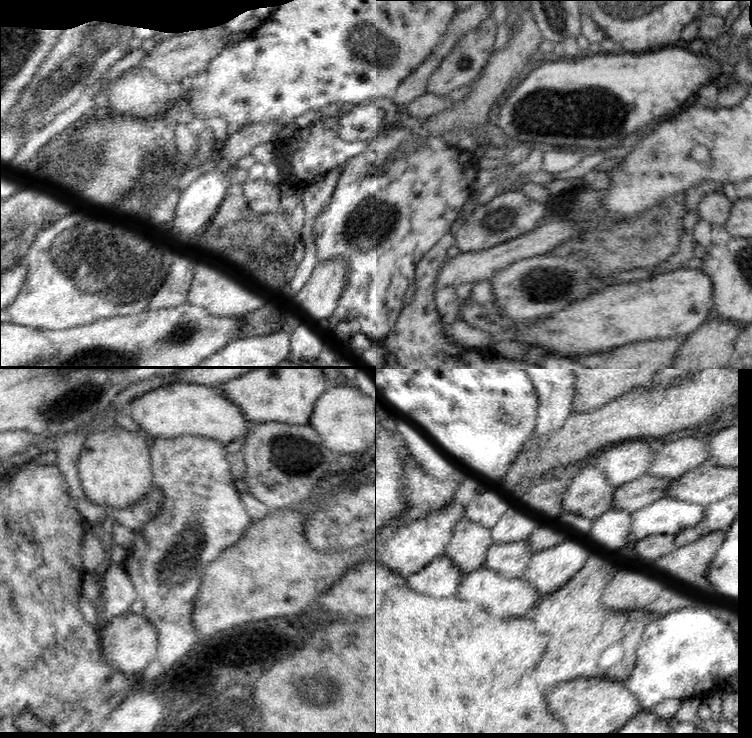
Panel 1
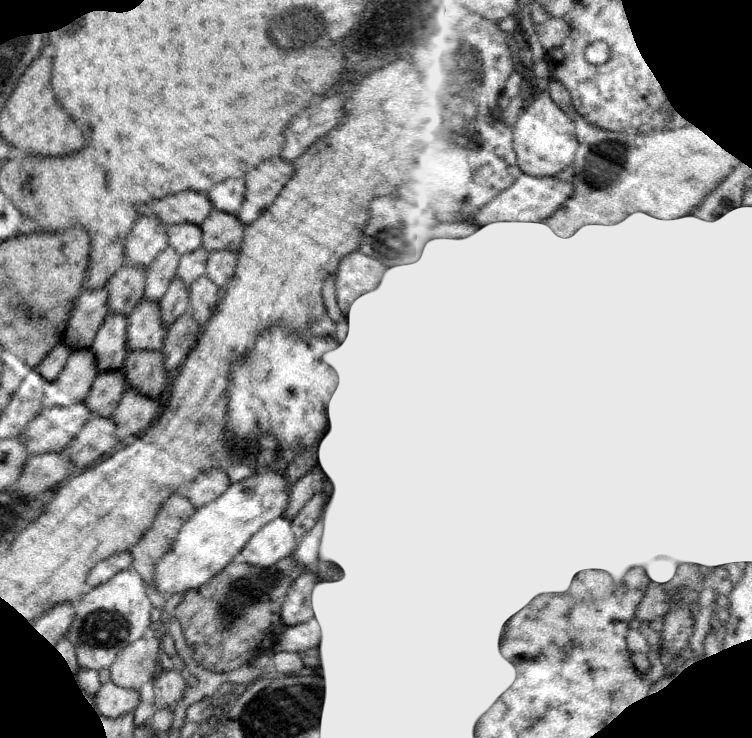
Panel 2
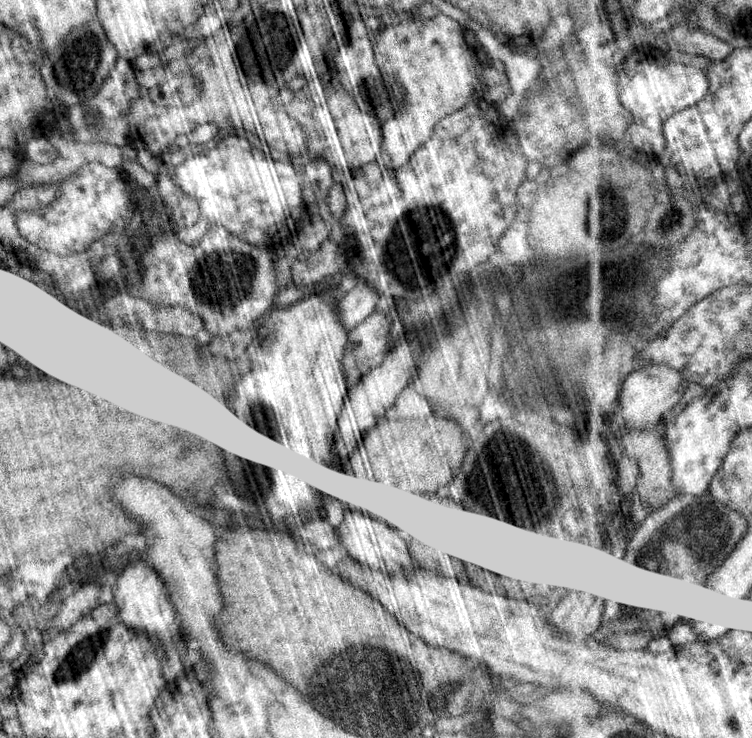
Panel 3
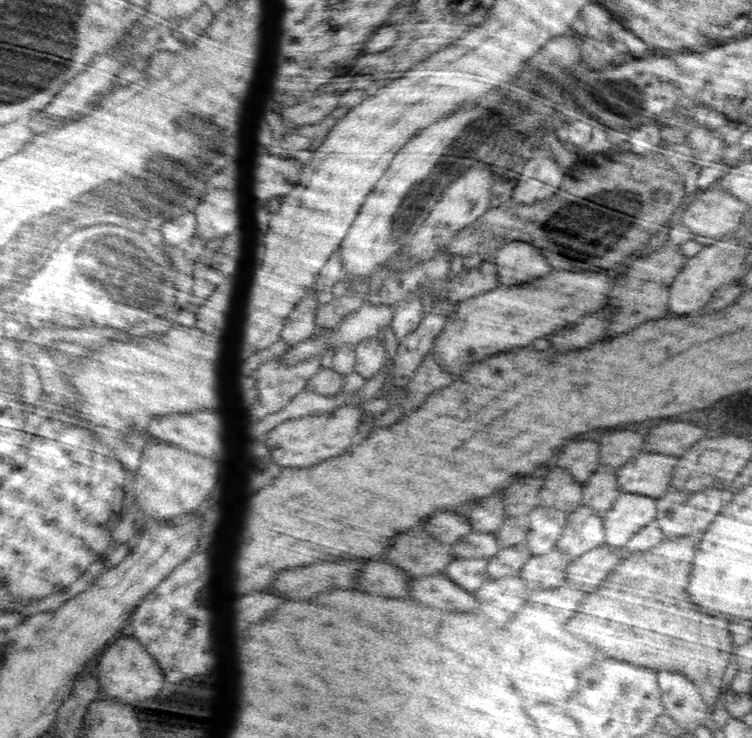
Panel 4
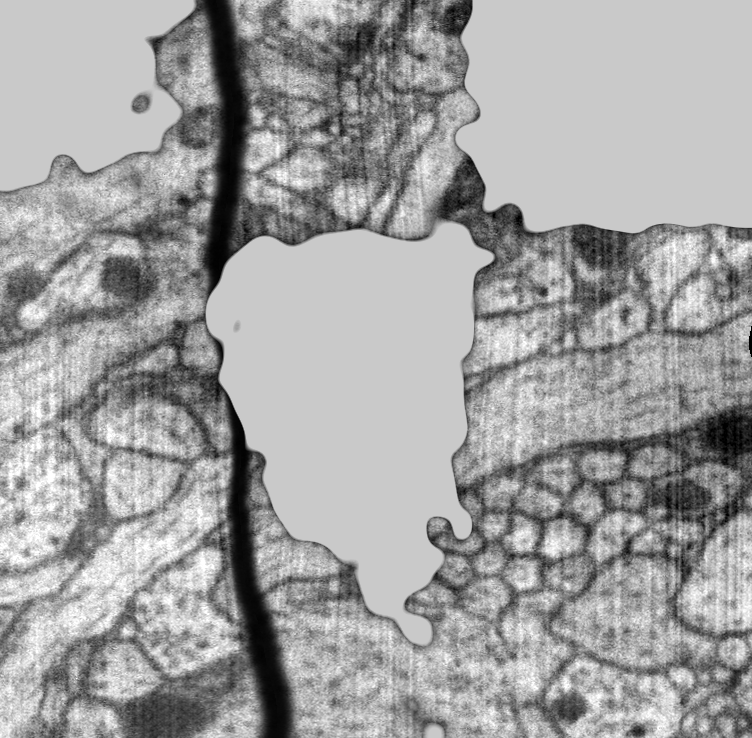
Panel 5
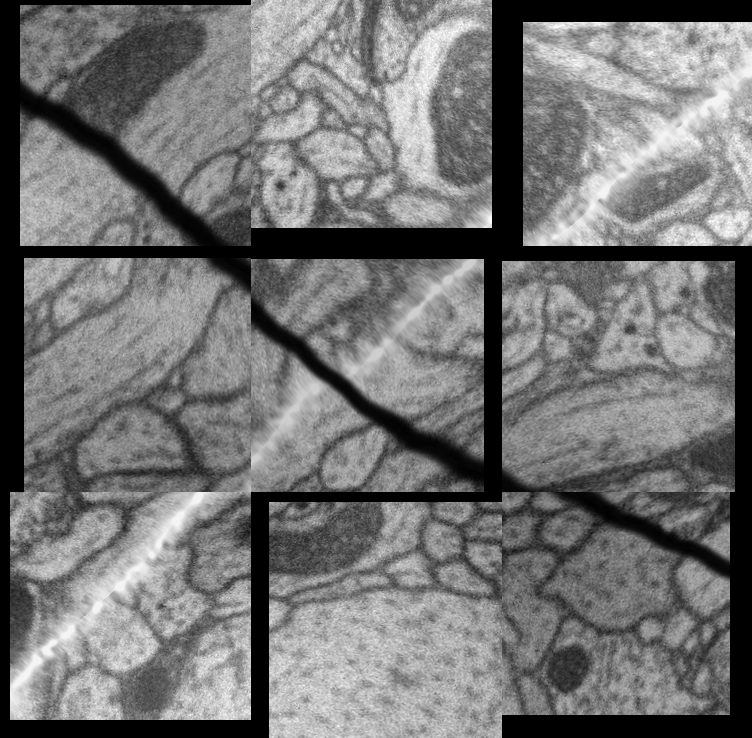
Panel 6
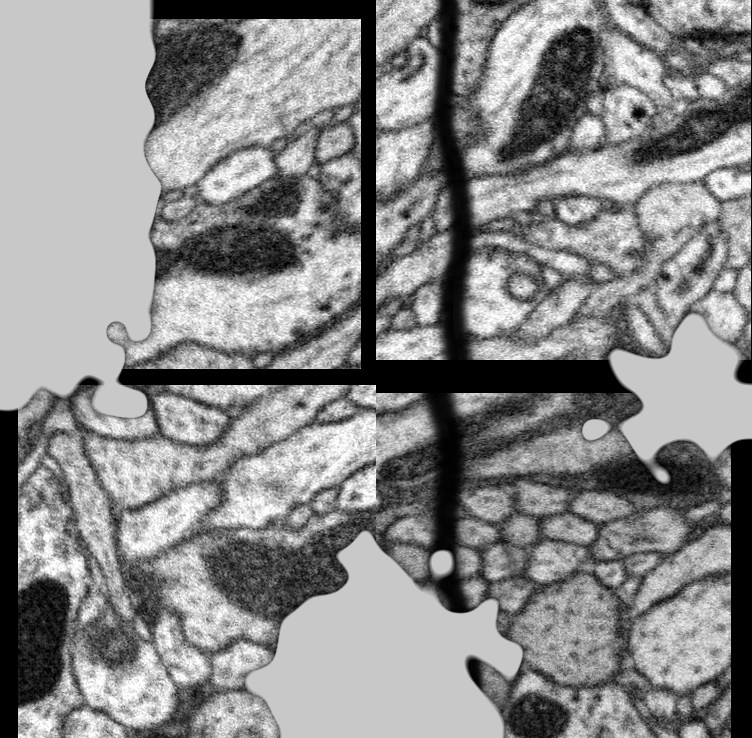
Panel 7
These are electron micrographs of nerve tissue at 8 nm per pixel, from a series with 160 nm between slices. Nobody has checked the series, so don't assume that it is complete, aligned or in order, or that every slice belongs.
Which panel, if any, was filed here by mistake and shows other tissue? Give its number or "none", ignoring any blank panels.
3

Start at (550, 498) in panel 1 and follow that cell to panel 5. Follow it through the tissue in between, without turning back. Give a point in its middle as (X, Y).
(498, 493)

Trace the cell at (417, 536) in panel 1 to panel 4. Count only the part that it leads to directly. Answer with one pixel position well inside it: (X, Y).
(301, 584)

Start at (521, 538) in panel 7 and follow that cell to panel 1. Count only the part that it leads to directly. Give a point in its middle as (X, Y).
(637, 495)

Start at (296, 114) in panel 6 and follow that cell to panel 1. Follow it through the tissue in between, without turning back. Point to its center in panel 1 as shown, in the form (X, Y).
(200, 202)

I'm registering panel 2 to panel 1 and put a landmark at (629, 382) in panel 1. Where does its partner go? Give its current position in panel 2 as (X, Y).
(153, 497)

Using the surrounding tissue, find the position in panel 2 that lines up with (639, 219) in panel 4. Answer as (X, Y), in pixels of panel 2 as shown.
(197, 622)

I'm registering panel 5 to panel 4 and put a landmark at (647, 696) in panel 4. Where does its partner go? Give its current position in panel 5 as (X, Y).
(646, 693)

